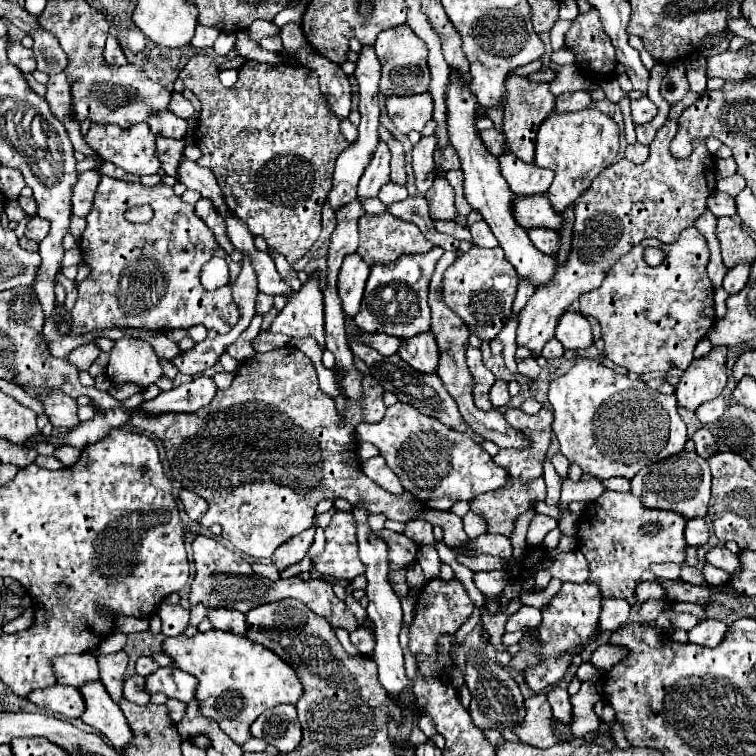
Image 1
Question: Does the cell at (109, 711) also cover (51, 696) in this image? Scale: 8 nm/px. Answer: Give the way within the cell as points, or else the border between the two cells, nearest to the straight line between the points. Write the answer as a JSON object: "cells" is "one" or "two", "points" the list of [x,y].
{"cells":"two","points":[[78,688],[78,691],[82,694],[85,703],[85,711],[80,718]]}

